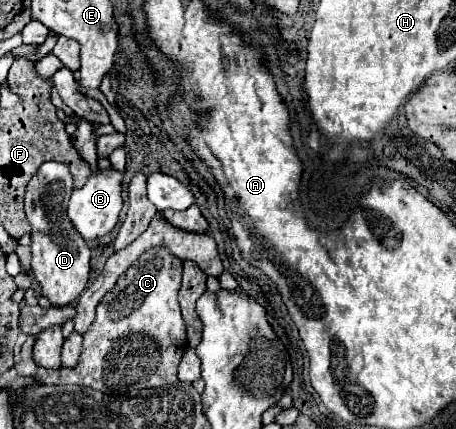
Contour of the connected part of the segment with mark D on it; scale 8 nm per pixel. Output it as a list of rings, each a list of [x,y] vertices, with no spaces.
[[[43,163],[25,191],[25,213],[31,225],[31,269],[51,305],[73,303],[87,285],[91,251],[67,217],[67,201],[73,193],[73,175],[65,163]]]

